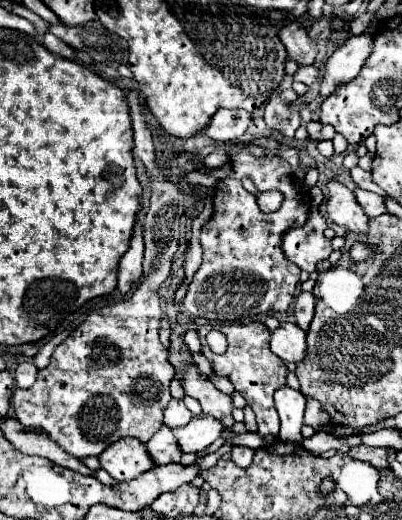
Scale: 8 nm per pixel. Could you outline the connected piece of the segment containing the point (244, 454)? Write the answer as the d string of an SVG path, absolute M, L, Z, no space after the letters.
M235 445L233 451L231 451L231 459L233 459L233 463L239 465L239 467L243 467L243 469L251 465L253 455L255 455L253 449L249 449L249 447L241 447L241 445Z

